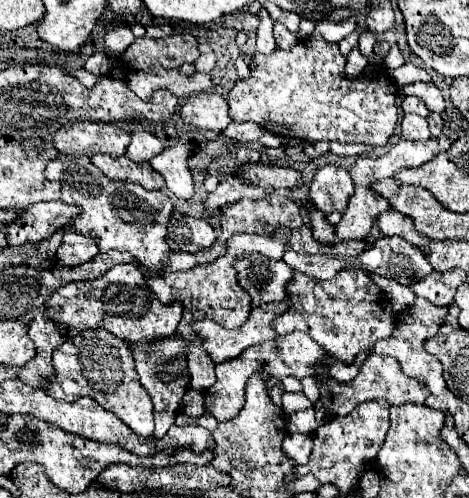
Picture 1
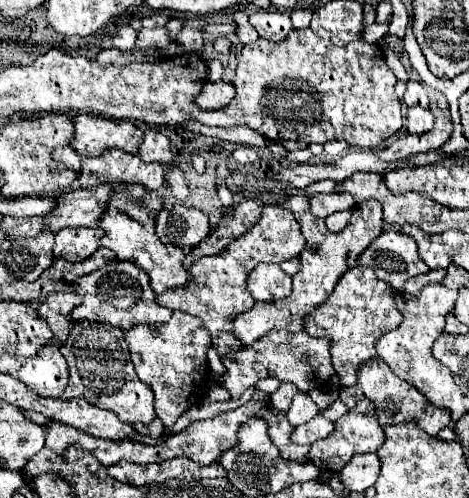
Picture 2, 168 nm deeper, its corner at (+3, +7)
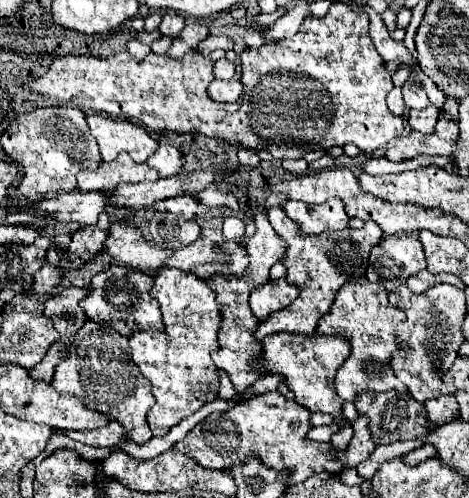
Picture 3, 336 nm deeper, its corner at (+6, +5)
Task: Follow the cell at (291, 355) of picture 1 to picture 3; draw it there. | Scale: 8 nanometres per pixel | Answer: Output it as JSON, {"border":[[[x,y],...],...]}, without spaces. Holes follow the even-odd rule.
{"border":[[[274,333],[264,339],[262,359],[266,359],[266,367],[270,373],[282,373],[286,377],[286,385],[296,395],[298,405],[316,413],[330,413],[332,417],[342,417],[344,401],[334,391],[334,377],[340,365],[350,355],[350,343],[342,339],[342,335],[304,335],[304,333]]]}

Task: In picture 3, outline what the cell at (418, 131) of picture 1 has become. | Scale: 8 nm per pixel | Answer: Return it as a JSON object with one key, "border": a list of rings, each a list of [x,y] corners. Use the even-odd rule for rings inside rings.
{"border":[[[428,105],[428,107],[422,109],[422,111],[410,111],[410,113],[408,113],[408,123],[410,123],[410,127],[412,127],[414,131],[430,133],[430,131],[434,131],[434,127],[436,127],[438,115],[440,115],[440,111],[438,111],[434,105]]]}

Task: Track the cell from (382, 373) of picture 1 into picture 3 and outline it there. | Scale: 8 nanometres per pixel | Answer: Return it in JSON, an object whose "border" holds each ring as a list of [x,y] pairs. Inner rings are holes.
{"border":[[[368,391],[368,393],[358,395],[354,405],[360,415],[366,415],[370,419],[370,433],[372,433],[372,441],[376,445],[388,445],[388,443],[396,443],[396,441],[404,441],[404,439],[416,439],[416,437],[428,435],[434,429],[434,423],[430,423],[426,419],[424,405],[418,403],[408,393]]]}

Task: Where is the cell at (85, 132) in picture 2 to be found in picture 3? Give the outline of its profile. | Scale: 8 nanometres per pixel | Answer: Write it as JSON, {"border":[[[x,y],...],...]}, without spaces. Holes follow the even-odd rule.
{"border":[[[89,115],[86,120],[100,145],[104,161],[114,161],[118,153],[126,151],[134,161],[144,163],[158,149],[158,141],[154,141],[142,125],[136,125],[128,119]]]}

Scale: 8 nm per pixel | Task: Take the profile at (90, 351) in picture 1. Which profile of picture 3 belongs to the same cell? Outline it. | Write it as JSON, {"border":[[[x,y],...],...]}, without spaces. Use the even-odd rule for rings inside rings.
{"border":[[[86,321],[78,335],[74,335],[68,351],[70,357],[56,367],[52,379],[54,389],[78,395],[86,407],[98,409],[102,415],[108,415],[110,421],[122,423],[130,441],[138,445],[146,443],[152,437],[146,413],[154,405],[154,395],[150,391],[150,381],[140,373],[130,357],[128,339],[104,323]]]}

